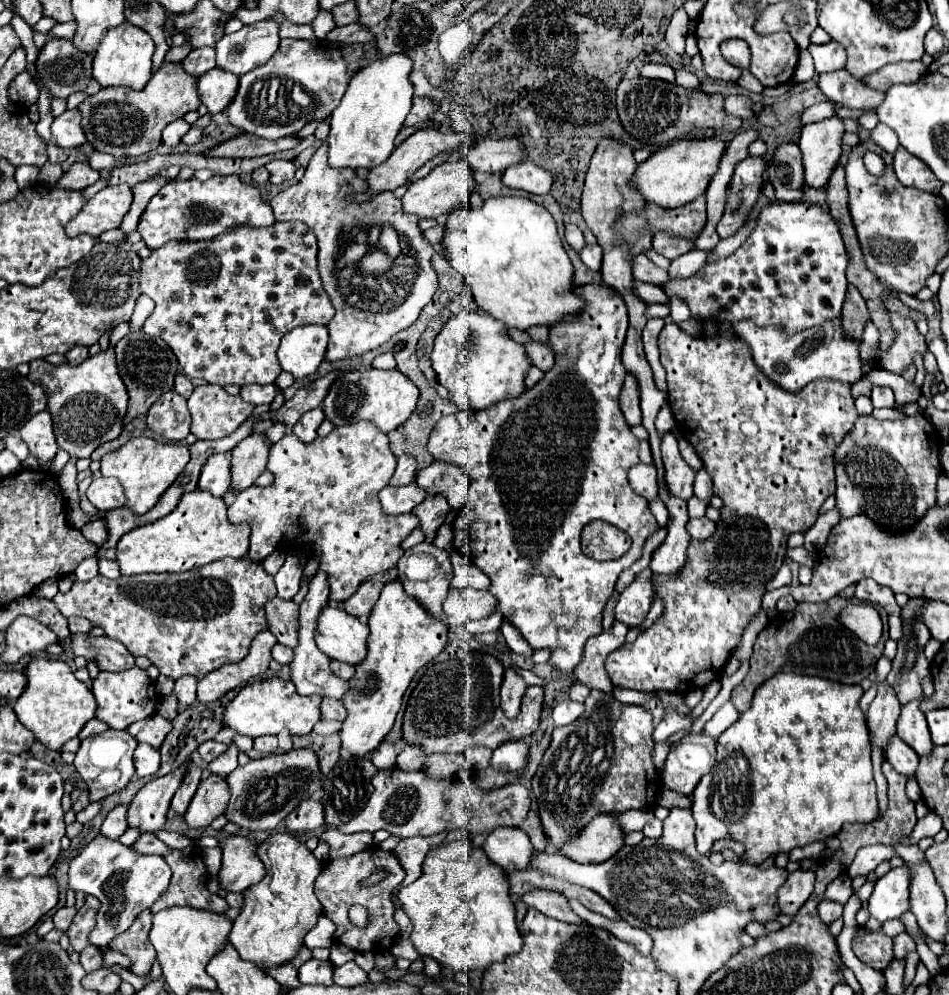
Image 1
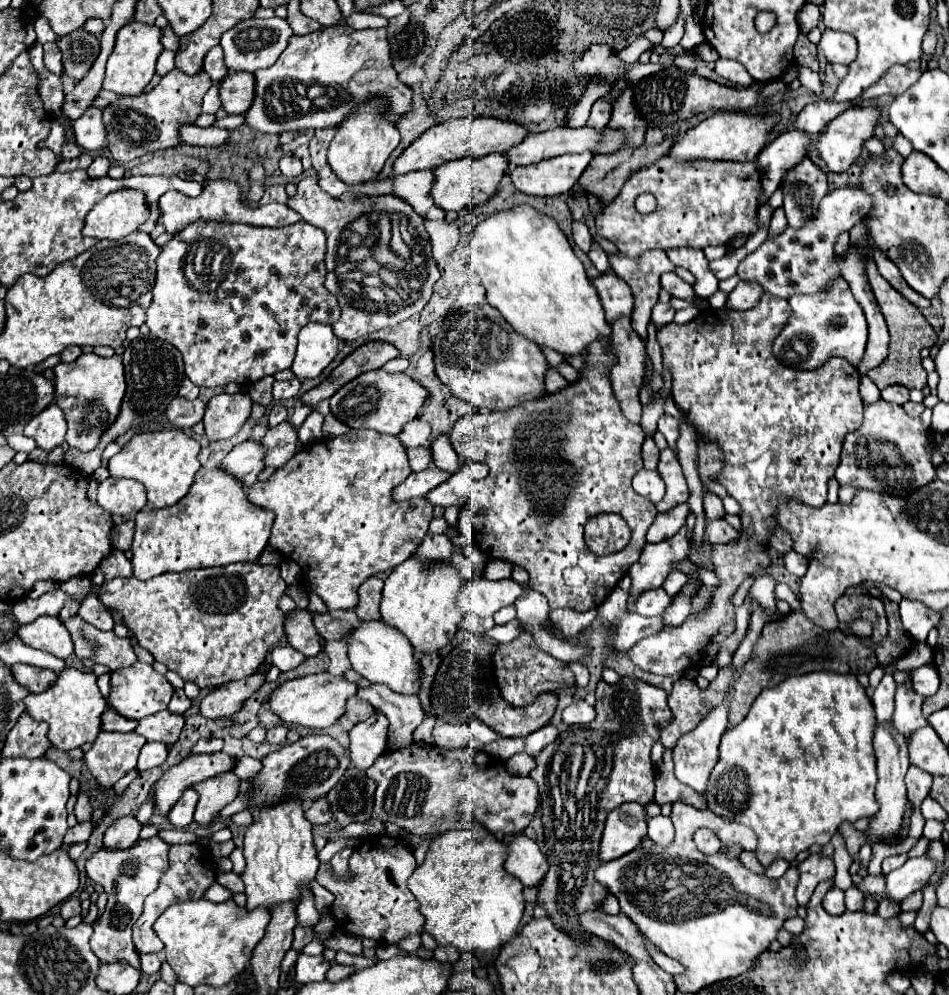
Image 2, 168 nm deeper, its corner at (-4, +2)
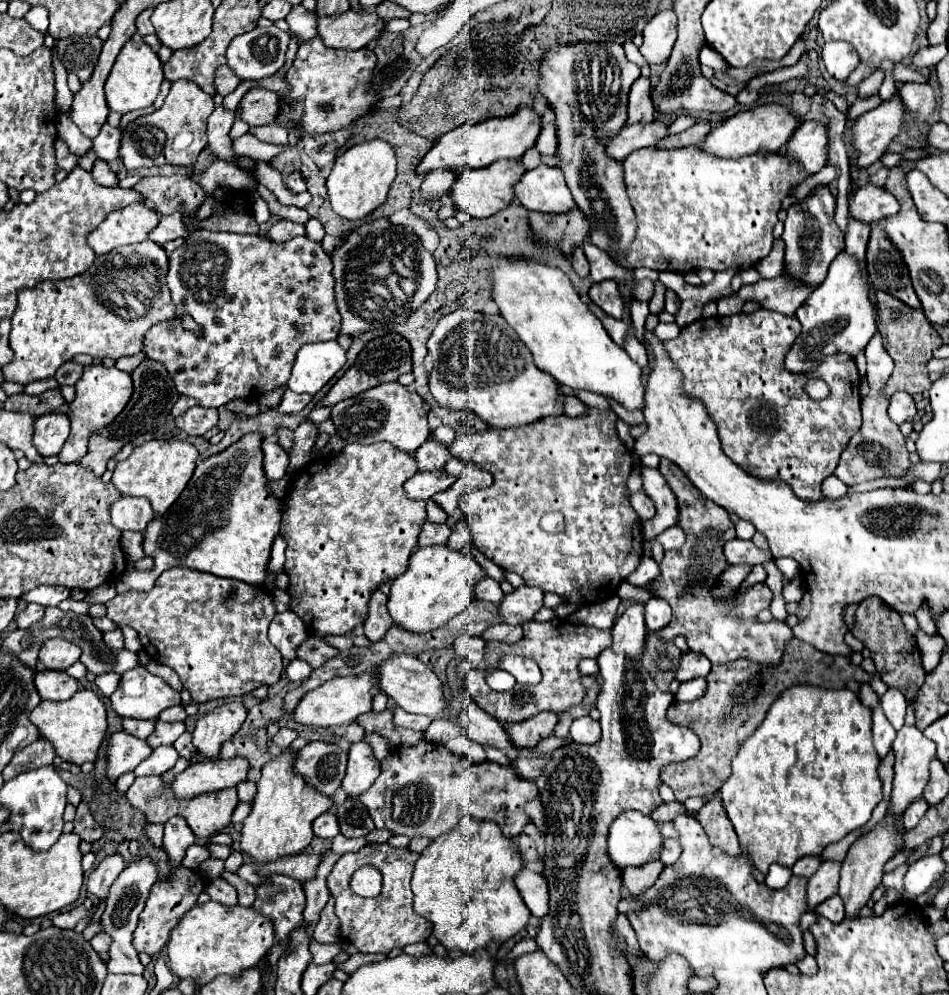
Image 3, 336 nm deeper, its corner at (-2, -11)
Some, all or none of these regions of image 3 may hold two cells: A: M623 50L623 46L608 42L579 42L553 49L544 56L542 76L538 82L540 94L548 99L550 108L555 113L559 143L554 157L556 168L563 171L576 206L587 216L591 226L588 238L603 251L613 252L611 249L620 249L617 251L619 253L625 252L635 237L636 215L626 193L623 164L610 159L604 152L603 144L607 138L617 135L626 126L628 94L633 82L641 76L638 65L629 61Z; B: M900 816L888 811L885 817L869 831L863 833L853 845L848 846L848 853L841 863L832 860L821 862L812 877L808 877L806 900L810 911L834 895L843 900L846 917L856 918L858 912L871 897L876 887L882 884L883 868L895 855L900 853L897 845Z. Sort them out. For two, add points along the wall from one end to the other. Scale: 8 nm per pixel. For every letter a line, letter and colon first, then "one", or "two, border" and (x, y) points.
A: one
B: two, border (842, 863), (837, 883), (838, 894)

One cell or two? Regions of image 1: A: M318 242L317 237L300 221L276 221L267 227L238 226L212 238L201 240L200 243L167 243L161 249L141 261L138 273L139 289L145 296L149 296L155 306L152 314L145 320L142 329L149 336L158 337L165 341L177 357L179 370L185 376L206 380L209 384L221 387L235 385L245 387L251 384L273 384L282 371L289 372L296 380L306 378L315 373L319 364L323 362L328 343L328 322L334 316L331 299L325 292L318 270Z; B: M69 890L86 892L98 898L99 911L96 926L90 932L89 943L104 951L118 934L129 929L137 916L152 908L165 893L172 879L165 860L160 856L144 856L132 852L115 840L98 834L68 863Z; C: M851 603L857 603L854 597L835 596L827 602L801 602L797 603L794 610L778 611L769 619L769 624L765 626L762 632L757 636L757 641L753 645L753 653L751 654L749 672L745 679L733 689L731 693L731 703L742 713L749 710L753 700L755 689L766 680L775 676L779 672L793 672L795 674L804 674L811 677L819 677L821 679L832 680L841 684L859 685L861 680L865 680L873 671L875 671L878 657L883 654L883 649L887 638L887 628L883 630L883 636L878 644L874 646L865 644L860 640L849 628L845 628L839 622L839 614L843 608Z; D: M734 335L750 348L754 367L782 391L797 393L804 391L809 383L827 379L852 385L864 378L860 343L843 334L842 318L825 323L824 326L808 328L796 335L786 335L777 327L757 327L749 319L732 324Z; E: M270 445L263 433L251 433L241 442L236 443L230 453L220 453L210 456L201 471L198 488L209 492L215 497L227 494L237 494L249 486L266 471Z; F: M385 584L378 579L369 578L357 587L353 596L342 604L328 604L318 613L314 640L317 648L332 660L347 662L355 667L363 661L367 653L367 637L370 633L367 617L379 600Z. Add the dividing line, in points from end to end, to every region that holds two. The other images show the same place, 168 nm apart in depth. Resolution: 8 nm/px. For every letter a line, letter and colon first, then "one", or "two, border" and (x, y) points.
A: two, border (325, 325), (306, 324), (297, 326), (280, 340), (276, 349), (276, 357), (282, 370)
B: one
C: one
D: one
E: two, border (230, 453), (229, 473), (227, 492)
F: two, border (340, 604), (349, 613), (366, 618)

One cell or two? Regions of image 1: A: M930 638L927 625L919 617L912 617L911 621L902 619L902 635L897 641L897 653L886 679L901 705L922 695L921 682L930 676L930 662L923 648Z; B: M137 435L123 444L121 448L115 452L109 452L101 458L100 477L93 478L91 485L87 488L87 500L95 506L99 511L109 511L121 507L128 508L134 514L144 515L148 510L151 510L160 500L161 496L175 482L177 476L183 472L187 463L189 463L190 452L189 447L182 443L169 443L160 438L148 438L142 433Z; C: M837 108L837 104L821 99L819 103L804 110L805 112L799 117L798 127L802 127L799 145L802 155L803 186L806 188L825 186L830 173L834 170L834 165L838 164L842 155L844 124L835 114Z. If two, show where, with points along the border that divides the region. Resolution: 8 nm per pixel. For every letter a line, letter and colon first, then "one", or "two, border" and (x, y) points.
A: one
B: two, border (101, 475), (112, 476), (118, 481), (123, 490), (124, 506)
C: two, border (835, 115), (818, 121), (801, 126)

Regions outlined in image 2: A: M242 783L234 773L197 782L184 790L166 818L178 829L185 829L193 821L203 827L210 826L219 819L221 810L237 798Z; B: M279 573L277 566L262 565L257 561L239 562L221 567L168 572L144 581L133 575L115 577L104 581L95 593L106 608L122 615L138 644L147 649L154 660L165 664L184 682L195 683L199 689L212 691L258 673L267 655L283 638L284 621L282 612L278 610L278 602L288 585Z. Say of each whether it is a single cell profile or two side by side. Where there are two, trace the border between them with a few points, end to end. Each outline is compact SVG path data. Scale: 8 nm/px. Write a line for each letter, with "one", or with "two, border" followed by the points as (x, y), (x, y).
A: two, border (192, 787), (197, 794), (193, 812), (194, 820)
B: one

